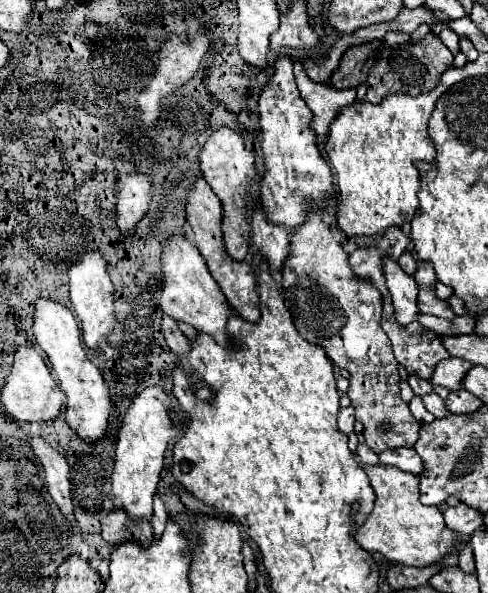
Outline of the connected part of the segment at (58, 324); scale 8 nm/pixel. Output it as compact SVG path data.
M36 299L34 313L32 313L32 331L38 345L48 355L50 367L56 373L60 389L66 393L66 421L70 429L84 441L96 443L104 437L108 427L108 413L110 413L110 395L108 387L102 379L98 367L86 357L86 351L80 341L80 329L72 309L56 299Z

